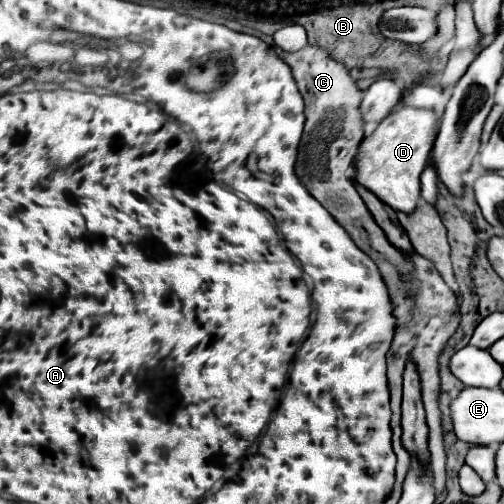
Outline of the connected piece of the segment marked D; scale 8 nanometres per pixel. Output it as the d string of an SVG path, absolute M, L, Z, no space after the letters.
M397 108L373 134L365 136L361 148L351 164L351 180L373 192L383 204L391 206L395 212L411 214L421 198L419 176L429 160L435 136L439 130L439 116L433 110L423 108Z

